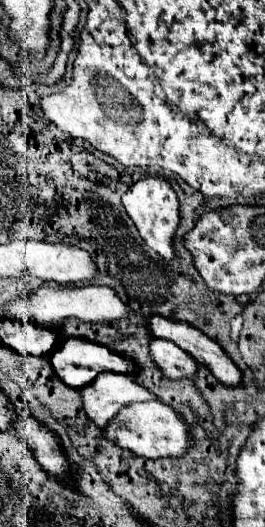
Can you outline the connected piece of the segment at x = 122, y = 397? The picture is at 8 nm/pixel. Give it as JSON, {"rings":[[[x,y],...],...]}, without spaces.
{"rings":[[[98,374],[98,378],[80,390],[86,414],[102,428],[118,416],[122,408],[132,402],[158,400],[158,396],[144,386],[138,386],[126,374]]]}

